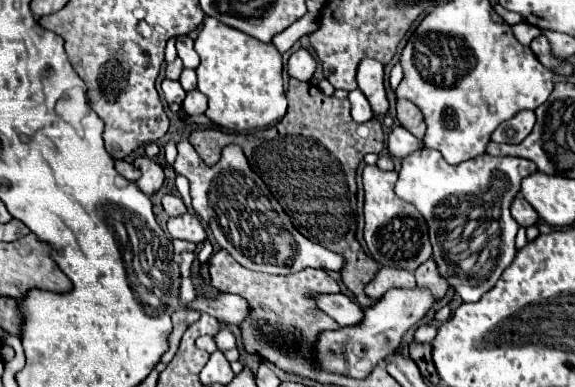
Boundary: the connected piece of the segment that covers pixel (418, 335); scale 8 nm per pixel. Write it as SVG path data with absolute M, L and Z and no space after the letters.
M421 325L417 331L415 331L415 341L421 341L421 343L431 343L437 335L437 329L433 325Z

